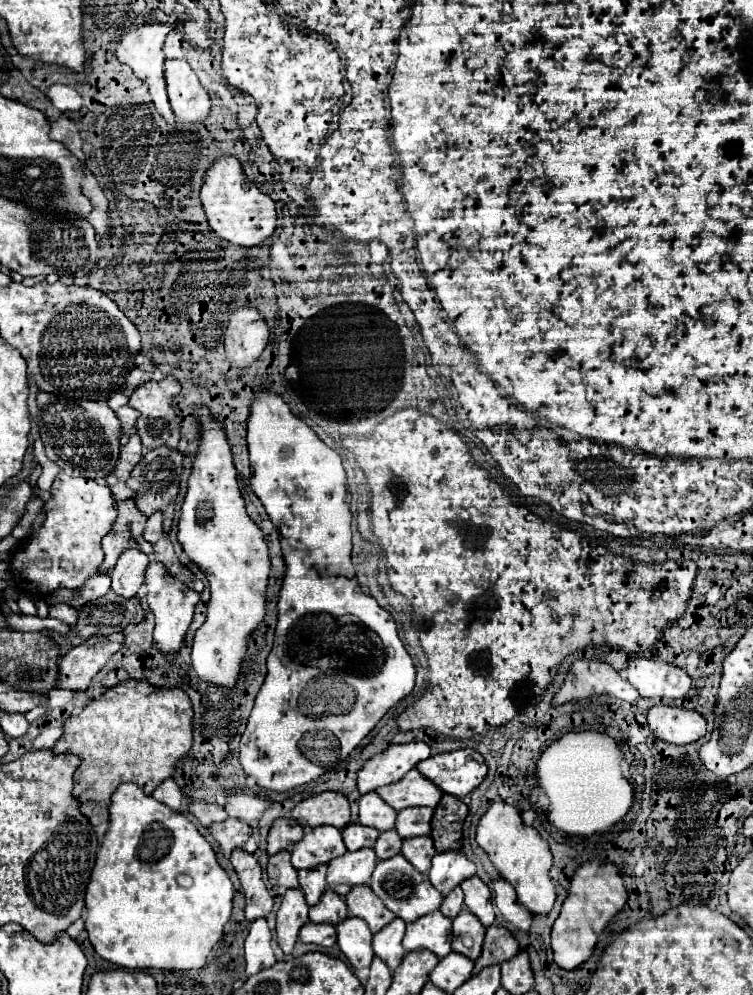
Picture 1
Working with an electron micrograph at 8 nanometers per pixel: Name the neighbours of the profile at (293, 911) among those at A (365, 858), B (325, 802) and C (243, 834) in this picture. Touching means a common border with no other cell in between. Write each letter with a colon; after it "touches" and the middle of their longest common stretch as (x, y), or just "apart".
A: apart
B: apart
C: apart

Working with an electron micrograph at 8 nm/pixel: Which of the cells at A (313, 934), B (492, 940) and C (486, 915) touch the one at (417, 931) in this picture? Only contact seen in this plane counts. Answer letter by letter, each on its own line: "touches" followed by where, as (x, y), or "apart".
A: apart
B: apart
C: apart

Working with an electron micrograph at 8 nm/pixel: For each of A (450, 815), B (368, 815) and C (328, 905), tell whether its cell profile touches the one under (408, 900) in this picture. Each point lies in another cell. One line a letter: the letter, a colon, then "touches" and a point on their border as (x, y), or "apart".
A: apart
B: apart
C: apart

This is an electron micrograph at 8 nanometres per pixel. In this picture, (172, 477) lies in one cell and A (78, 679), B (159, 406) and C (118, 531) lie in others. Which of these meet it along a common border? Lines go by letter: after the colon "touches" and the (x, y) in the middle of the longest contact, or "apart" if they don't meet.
A: apart
B: touches (159, 446)
C: touches (138, 509)

